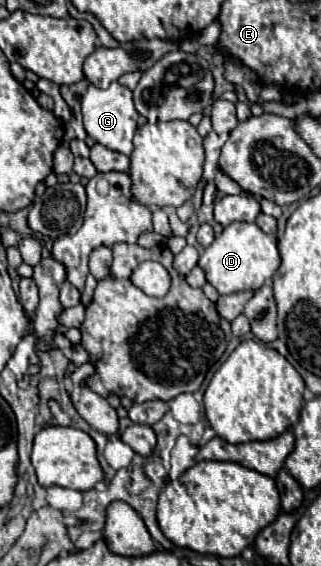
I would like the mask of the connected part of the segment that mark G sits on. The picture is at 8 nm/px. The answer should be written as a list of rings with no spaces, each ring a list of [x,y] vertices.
[[[113,82],[105,90],[89,86],[87,94],[83,96],[81,106],[83,106],[83,122],[85,122],[87,134],[95,142],[99,142],[99,144],[103,144],[103,146],[107,146],[107,148],[111,148],[115,152],[121,152],[121,154],[129,156],[131,150],[133,150],[133,134],[135,134],[137,118],[139,118],[135,106],[133,106],[131,90],[121,86],[119,82]]]

